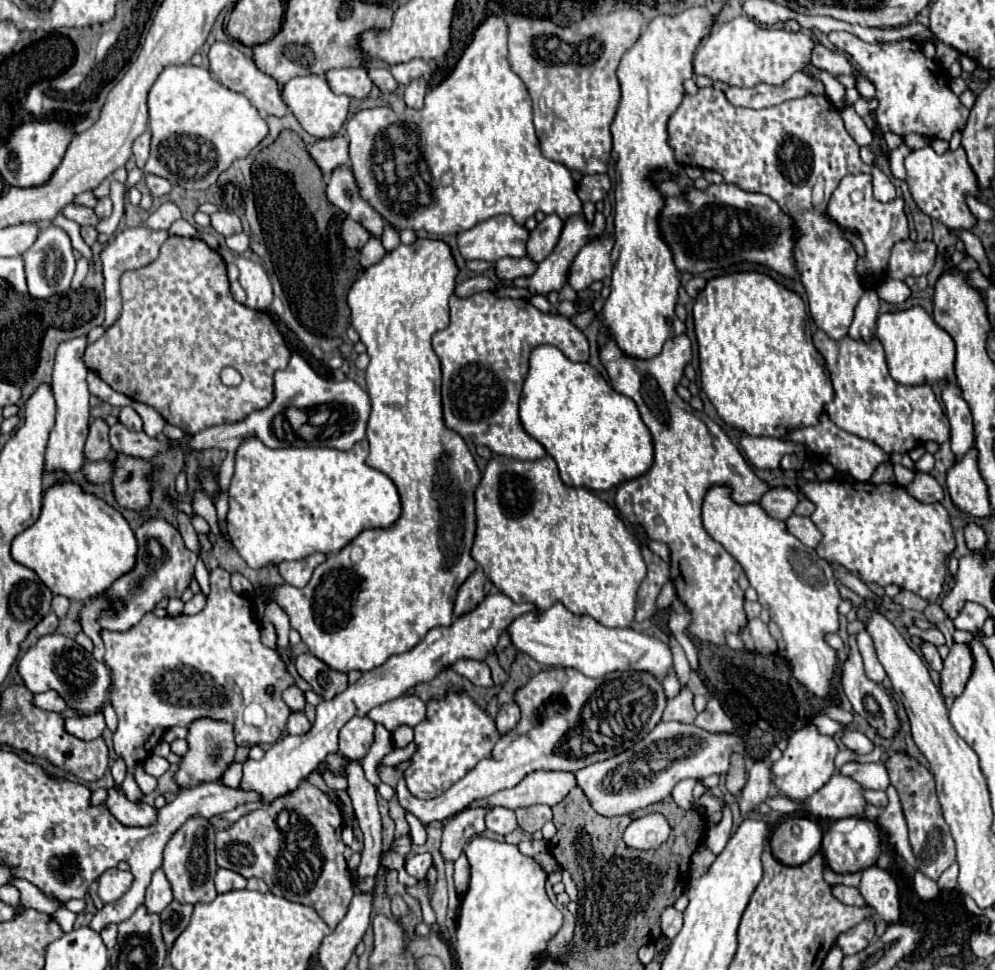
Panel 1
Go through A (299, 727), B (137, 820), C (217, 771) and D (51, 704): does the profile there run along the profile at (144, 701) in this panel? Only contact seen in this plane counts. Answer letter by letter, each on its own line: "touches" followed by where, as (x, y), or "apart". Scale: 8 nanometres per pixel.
A: touches (287, 720)
B: touches (126, 796)
C: touches (218, 720)
D: apart

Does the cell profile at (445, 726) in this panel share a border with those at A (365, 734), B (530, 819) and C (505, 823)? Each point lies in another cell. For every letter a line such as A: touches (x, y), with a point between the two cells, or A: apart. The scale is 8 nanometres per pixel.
A: apart
B: apart
C: apart

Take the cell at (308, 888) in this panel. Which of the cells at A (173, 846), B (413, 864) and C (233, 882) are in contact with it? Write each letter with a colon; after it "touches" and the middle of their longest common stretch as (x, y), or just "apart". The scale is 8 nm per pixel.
A: touches (214, 851)
B: apart
C: touches (234, 871)

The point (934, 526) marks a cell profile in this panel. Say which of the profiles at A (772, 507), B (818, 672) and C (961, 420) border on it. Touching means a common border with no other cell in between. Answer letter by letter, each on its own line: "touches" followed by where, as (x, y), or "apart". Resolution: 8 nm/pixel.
A: touches (794, 491)
B: touches (822, 558)
C: apart

